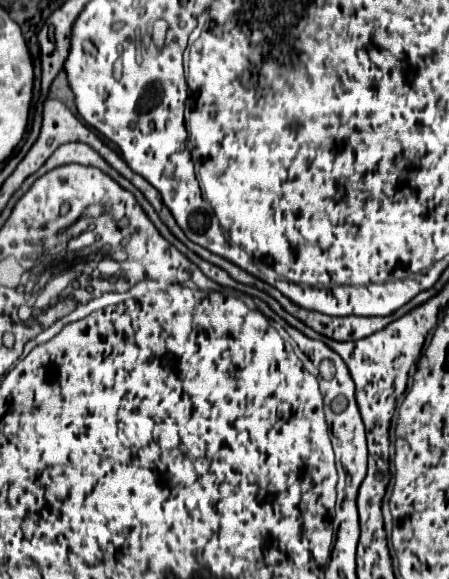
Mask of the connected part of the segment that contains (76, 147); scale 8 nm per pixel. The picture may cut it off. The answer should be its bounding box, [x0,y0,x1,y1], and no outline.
[38,142,142,196]

